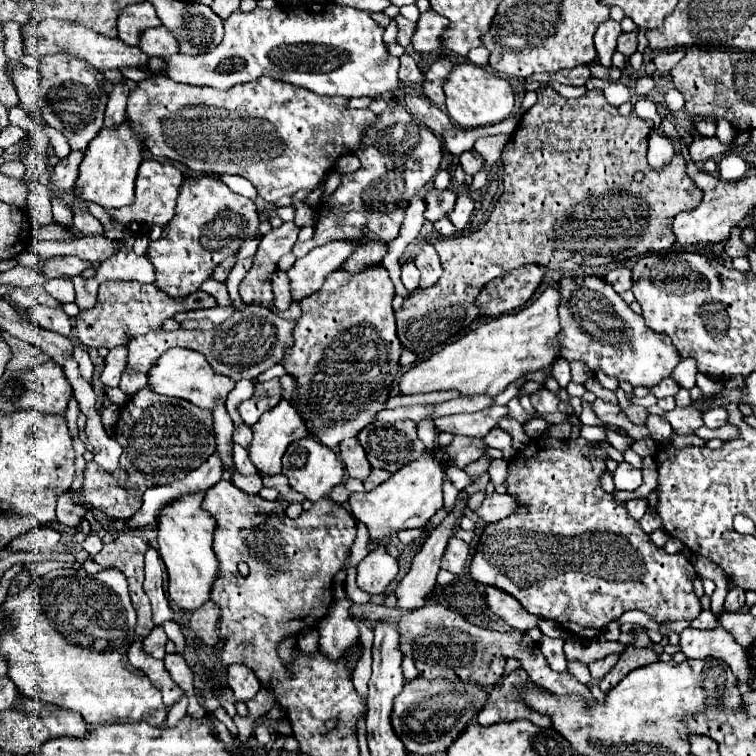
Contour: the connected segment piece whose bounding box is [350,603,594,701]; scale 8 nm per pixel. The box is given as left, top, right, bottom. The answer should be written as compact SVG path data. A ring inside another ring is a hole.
M368 603L368 605L354 605L350 613L352 617L364 617L366 621L372 623L374 619L380 619L396 625L400 633L400 651L416 663L422 679L466 681L478 687L492 687L504 673L504 659L516 658L526 669L530 679L542 689L554 695L580 695L586 701L594 699L588 685L582 685L574 675L558 673L550 669L544 655L540 653L540 645L534 643L522 631L500 633L500 631L484 629L474 623L468 623L468 619L464 619L460 613L442 605L426 605L412 611L400 611L400 609L396 611L396 607Z

